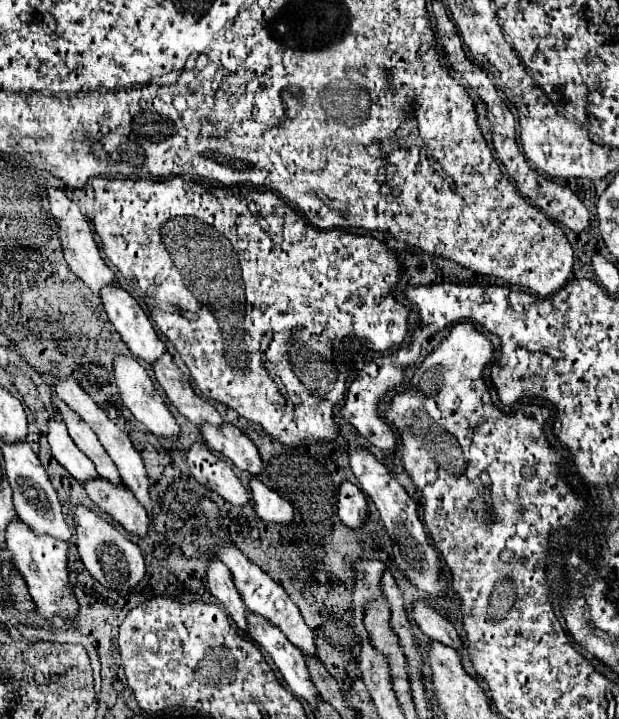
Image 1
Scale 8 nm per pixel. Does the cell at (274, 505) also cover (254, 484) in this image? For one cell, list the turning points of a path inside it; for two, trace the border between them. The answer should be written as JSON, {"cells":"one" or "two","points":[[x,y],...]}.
{"cells":"one","points":[[274,501]]}

